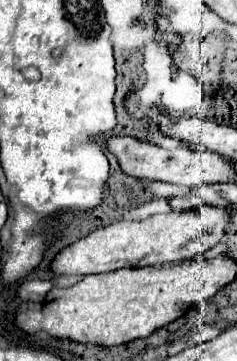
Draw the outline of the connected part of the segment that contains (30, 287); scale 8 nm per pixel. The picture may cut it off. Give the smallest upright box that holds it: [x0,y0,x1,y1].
[18,279,52,301]

